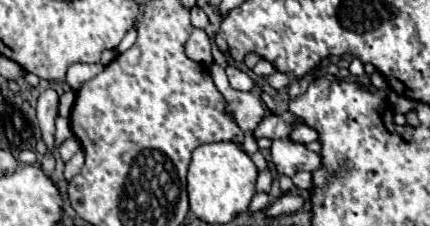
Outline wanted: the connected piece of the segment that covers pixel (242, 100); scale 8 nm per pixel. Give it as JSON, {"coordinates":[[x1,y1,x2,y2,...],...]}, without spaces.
{"coordinates":[[213,63,209,71,211,71,215,87,219,89,219,93,225,99,225,113,229,113,245,133,245,141,241,145,243,151,247,155,253,155,255,151,259,151,259,147,257,147,257,141,253,139,251,133,257,127,257,123,263,119,263,115,265,115,263,101,259,97,255,97,253,93,241,93,241,91,231,89,225,71,219,65]]}

